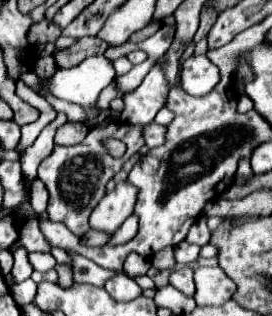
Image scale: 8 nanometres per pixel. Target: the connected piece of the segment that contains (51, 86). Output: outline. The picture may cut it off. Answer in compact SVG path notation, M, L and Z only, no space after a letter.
M103 54L89 56L73 68L57 70L53 76L43 78L39 95L44 97L46 93L51 93L55 98L85 106L89 118L83 124L93 124L99 116L99 112L93 110L93 106L101 90L107 88L113 82L113 78L115 68L109 58L105 58Z

